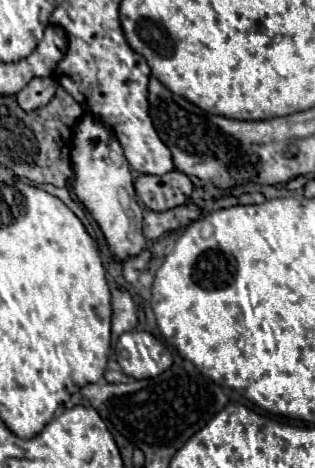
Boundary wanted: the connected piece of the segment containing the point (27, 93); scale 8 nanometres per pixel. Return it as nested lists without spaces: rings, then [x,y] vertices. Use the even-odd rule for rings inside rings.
[[[47,77],[47,79],[31,79],[25,89],[21,89],[21,93],[17,93],[17,103],[21,105],[21,109],[25,111],[33,111],[33,109],[41,109],[45,107],[51,99],[53,93],[57,91],[57,81]]]

